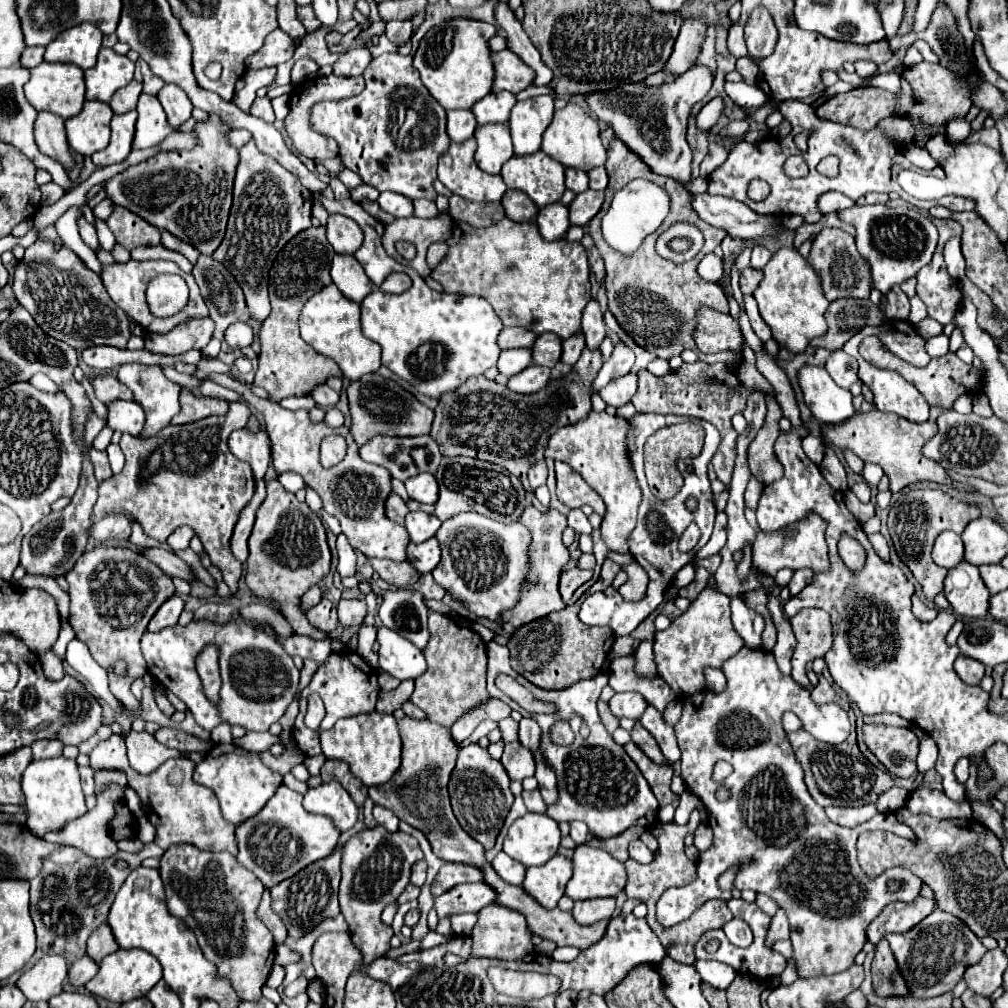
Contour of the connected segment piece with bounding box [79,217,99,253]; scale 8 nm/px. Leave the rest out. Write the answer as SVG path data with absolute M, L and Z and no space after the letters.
M81 217L81 219L79 219L79 233L81 233L83 243L85 243L85 245L89 245L89 247L97 253L97 249L99 249L99 239L97 239L95 229L85 221L85 217Z

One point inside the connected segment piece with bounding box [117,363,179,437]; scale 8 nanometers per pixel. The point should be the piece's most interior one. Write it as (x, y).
(159, 397)

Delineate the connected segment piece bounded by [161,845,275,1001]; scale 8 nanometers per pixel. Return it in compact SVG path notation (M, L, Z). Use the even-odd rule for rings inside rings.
M173 845L165 851L165 855L161 857L161 879L165 885L169 913L179 917L195 933L205 959L209 959L217 967L217 975L229 979L231 987L245 1001L259 999L261 987L265 985L275 959L273 935L257 917L257 907L265 891L261 881L249 869L241 867L241 863L237 863L231 853L209 853L193 845ZM181 877L189 877L189 881L193 881L199 891L181 891Z

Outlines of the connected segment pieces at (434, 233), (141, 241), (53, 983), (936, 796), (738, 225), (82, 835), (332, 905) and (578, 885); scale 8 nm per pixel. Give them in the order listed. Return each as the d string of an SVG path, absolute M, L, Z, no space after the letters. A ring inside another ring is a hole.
M439 215L435 219L419 219L419 217L405 217L405 219L395 219L393 223L389 223L385 227L385 235L383 235L383 247L387 251L387 255L391 255L395 261L411 265L419 275L429 277L431 269L425 261L427 255L427 247L435 241L445 241L449 239L449 231L453 229L453 221L447 215ZM397 241L409 241L415 243L417 247L417 257L413 261L405 261L397 249L395 243Z
M113 205L113 211L107 217L107 227L115 235L117 243L129 251L141 245L161 245L161 231L157 227L119 205Z
M45 955L19 977L17 987L29 1001L47 1001L61 993L61 983L65 983L67 971L65 957Z
M919 787L907 801L907 809L915 815L925 813L933 815L935 819L949 819L949 817L971 817L971 807L967 801L953 803L941 789L933 787Z
M691 193L691 201L693 209L703 221L713 227L725 229L733 239L757 239L775 235L779 231L775 217L759 215L741 201L709 193Z
M109 785L109 789L97 797L95 809L91 809L85 817L71 821L65 833L47 833L45 841L57 843L61 847L75 847L91 859L113 859L117 847L105 847L115 845L105 833L105 823L113 817L113 805L117 800L123 800L123 789Z
M335 849L329 857L309 865L307 869L299 871L295 877L285 879L273 887L273 909L285 921L289 935L303 937L307 931L319 925L325 917L339 915L339 901L337 901L337 887L341 879L339 863L341 863L341 851Z
M579 845L573 855L573 877L565 895L573 901L593 897L615 897L627 885L627 871L621 861L605 849Z

